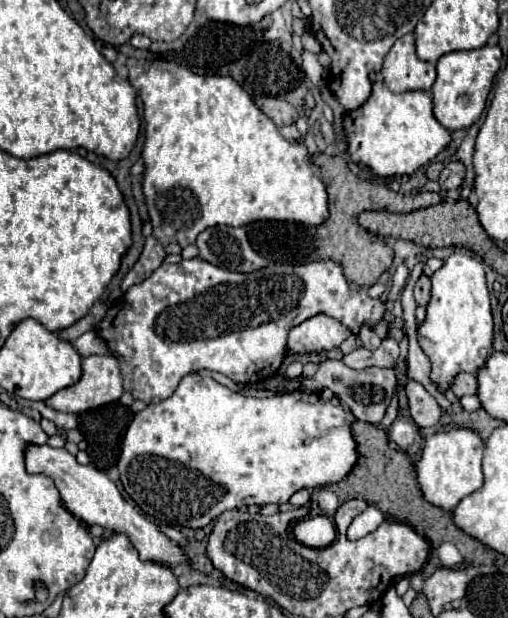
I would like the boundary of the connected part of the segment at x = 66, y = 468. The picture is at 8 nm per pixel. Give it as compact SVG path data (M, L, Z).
M28 446L26 450L26 472L30 474L46 474L54 480L64 506L82 522L86 524L98 524L102 528L108 528L112 532L124 532L134 548L140 552L142 560L154 560L162 562L166 566L176 566L178 562L184 562L186 556L182 554L180 546L172 546L170 540L156 528L154 522L146 520L134 506L130 506L118 486L108 478L106 471L98 470L96 466L88 464L82 466L76 462L76 458L66 452L64 448L52 448L52 446Z

